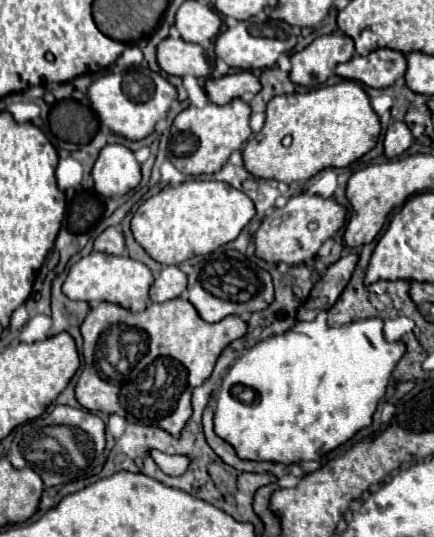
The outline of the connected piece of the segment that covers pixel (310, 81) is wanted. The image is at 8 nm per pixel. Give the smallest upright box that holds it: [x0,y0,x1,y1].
[291,31,355,85]

